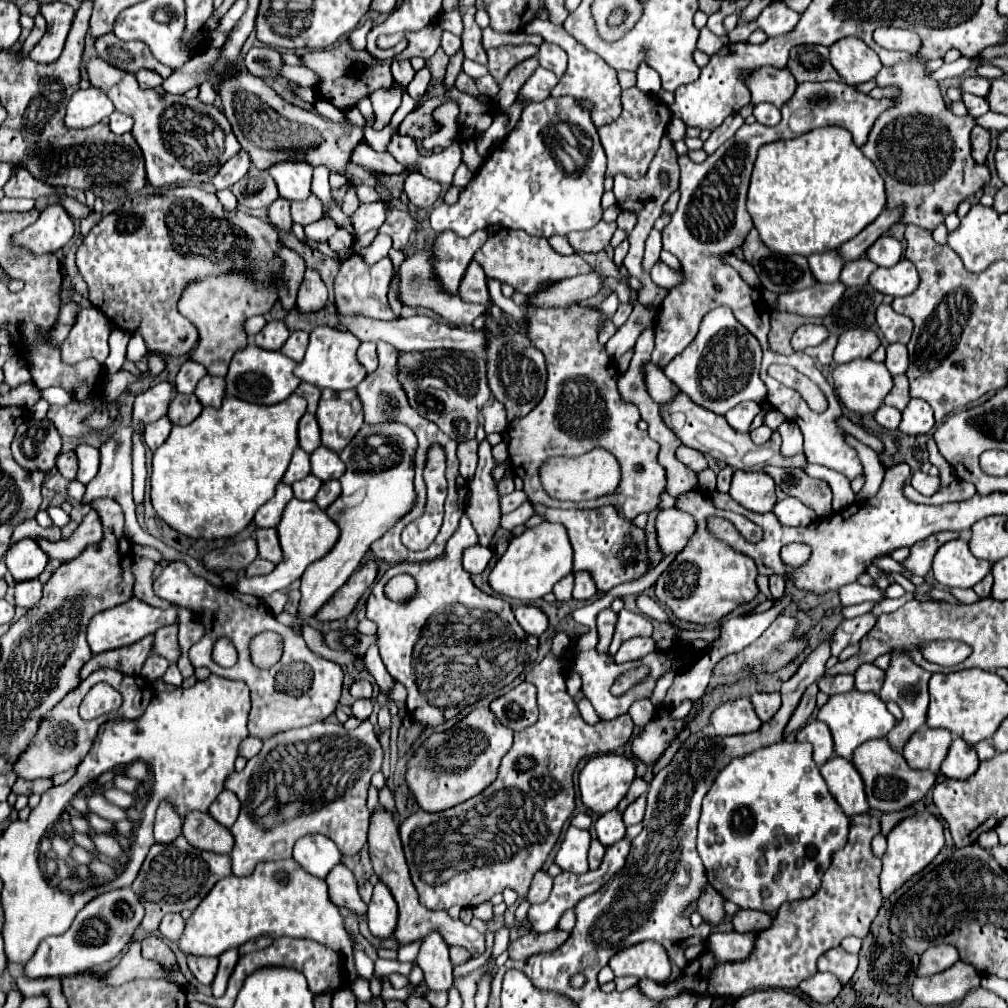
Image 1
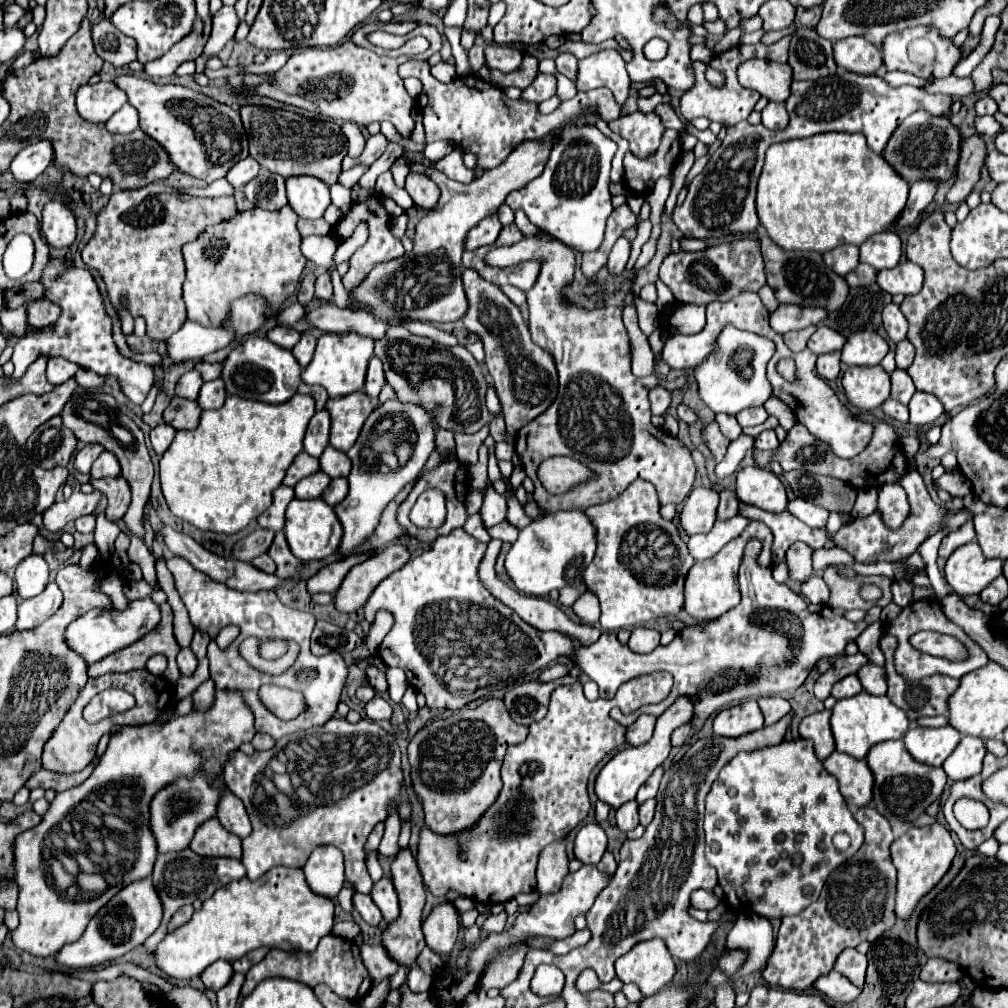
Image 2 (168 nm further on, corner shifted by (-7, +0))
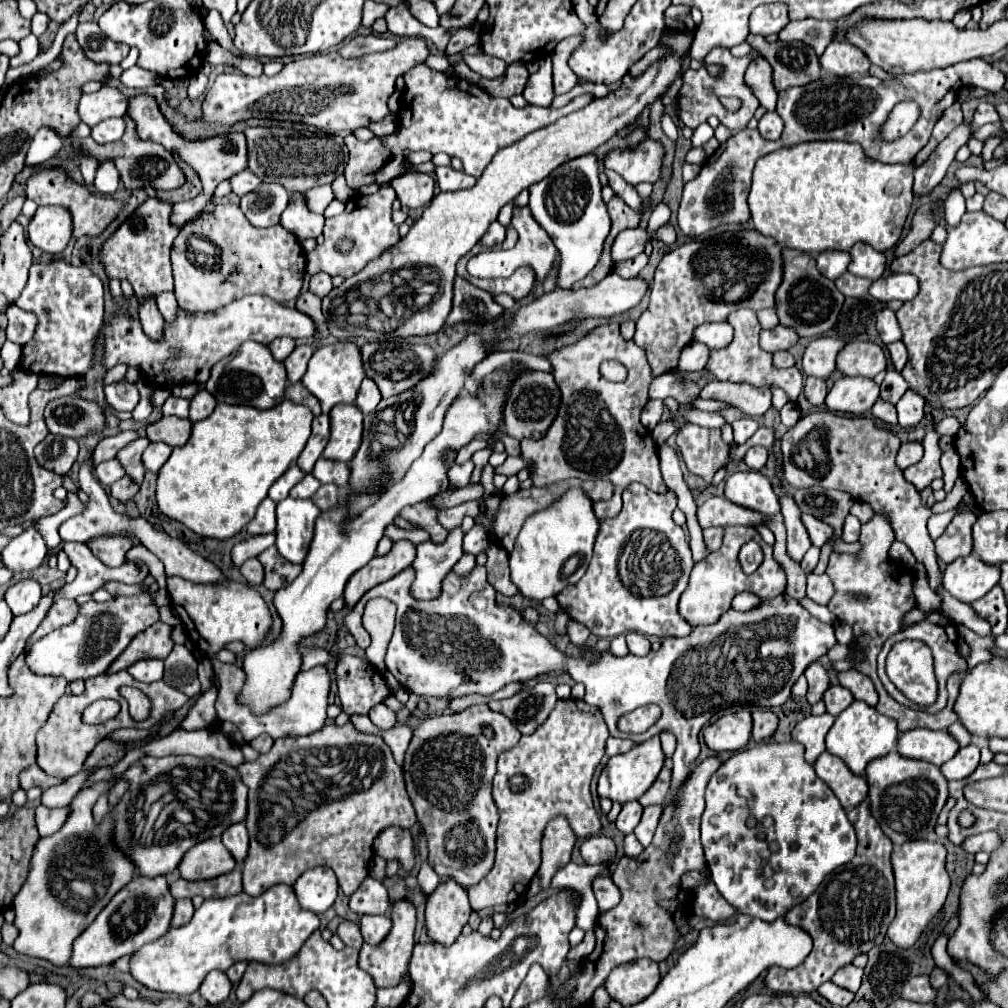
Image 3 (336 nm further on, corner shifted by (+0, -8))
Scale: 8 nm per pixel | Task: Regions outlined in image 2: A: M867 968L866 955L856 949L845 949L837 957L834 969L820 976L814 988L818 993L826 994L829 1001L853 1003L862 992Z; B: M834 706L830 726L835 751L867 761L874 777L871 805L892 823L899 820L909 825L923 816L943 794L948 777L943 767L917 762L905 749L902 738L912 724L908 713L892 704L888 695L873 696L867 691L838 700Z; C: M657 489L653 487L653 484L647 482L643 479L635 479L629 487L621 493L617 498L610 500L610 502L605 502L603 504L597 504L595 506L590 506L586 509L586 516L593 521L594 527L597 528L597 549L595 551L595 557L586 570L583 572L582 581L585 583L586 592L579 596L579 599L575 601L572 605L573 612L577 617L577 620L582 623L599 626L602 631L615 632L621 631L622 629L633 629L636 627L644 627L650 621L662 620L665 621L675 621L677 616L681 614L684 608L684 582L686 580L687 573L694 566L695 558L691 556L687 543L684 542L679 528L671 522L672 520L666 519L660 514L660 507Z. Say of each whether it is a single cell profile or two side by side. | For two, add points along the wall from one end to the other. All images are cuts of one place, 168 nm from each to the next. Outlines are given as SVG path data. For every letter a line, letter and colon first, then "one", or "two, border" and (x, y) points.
A: two, border (834, 970), (842, 973), (861, 988)
B: two, border (901, 739), (890, 739), (877, 743), (864, 759)
C: two, border (586, 591), (590, 591), (598, 600), (600, 611), (597, 620), (598, 625)

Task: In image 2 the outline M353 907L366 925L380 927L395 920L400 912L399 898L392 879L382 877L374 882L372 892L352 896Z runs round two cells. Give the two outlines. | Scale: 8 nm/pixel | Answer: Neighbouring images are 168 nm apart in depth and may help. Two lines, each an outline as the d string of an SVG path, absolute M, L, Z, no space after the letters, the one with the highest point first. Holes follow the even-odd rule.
M382 877L378 882L374 882L372 892L368 896L381 911L384 924L397 918L400 912L399 898L392 879Z
M355 892L352 897L352 905L366 925L373 927L383 926L383 915L381 915L381 911L379 911L379 908L368 894Z

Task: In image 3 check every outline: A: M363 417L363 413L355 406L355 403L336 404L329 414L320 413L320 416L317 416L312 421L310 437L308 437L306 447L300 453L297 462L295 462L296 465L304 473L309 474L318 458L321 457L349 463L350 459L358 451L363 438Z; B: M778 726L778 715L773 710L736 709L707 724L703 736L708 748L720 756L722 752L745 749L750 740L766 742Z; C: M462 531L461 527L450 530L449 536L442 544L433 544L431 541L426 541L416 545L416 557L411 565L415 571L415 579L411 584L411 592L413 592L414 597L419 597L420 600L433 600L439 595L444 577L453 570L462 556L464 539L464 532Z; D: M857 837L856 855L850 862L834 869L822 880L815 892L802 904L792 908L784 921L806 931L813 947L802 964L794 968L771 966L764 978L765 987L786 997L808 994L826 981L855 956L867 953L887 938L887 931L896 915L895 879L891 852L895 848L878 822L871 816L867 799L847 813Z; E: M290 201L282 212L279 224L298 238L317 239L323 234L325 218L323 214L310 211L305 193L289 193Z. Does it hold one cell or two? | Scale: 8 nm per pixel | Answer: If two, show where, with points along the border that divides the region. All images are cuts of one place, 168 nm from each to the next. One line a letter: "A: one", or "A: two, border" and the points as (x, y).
A: two, border (329, 414), (329, 437), (323, 447), (323, 456)
B: two, border (751, 710), (752, 725), (752, 739)
C: one
D: one
E: one

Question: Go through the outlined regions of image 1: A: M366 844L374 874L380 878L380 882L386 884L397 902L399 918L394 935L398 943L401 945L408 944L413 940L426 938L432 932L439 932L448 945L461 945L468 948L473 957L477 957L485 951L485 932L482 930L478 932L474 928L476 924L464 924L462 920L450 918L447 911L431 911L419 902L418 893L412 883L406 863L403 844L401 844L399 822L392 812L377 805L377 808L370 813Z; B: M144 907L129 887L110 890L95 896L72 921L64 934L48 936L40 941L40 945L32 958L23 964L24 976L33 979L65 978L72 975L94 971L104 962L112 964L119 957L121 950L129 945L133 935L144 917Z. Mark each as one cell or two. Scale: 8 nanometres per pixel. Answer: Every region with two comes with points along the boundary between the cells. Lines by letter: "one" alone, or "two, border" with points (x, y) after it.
A: one
B: one

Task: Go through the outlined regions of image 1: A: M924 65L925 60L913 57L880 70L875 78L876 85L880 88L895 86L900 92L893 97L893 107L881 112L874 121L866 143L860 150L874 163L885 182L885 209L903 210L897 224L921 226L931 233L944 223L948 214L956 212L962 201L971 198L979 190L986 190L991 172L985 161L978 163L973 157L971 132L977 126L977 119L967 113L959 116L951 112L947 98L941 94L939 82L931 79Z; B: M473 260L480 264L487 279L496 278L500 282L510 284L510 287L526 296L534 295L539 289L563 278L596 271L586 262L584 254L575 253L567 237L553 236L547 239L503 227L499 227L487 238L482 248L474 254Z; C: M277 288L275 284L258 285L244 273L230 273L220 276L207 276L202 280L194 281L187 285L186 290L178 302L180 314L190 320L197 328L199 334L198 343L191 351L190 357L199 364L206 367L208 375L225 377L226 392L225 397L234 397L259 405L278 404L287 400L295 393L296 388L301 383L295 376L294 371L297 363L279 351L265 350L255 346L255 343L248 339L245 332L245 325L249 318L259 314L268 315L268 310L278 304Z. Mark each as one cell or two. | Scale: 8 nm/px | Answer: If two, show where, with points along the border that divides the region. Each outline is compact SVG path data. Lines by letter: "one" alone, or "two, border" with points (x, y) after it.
A: one
B: two, border (548, 239), (549, 245), (562, 255), (575, 253)
C: two, border (250, 340), (231, 358), (225, 377)

